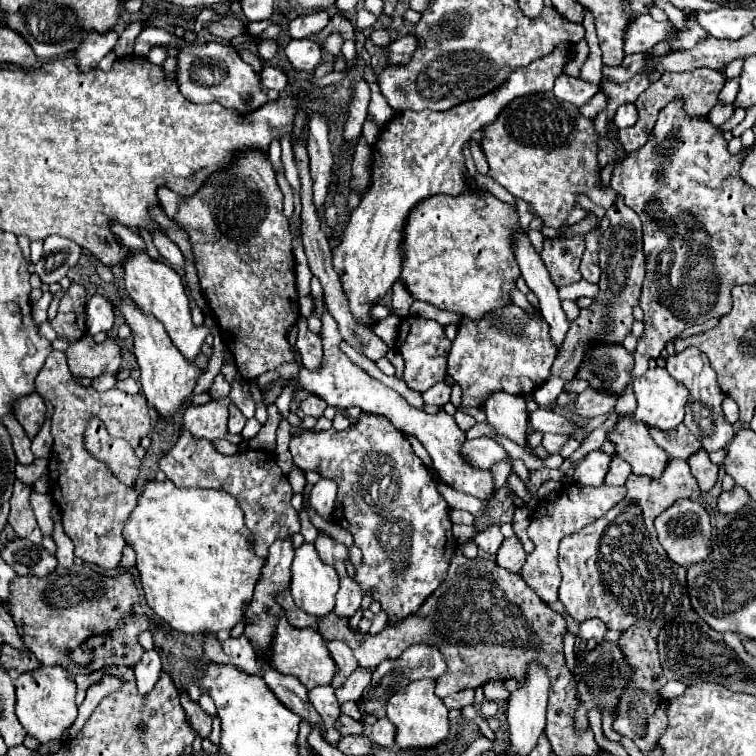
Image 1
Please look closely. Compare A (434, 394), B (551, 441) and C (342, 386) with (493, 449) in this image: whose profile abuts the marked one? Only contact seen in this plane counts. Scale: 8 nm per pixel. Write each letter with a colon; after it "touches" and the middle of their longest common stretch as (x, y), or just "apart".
A: apart
B: apart
C: touches (465, 462)

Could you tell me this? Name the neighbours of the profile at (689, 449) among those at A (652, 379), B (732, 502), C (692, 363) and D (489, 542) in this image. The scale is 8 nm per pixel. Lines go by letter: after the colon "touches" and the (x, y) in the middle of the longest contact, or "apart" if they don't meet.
A: touches (663, 430)
B: apart
C: touches (693, 434)
D: apart

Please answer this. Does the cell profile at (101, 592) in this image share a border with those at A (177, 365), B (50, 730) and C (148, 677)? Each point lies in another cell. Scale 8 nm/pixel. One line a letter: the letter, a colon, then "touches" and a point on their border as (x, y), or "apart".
A: apart
B: touches (60, 666)
C: touches (139, 660)

